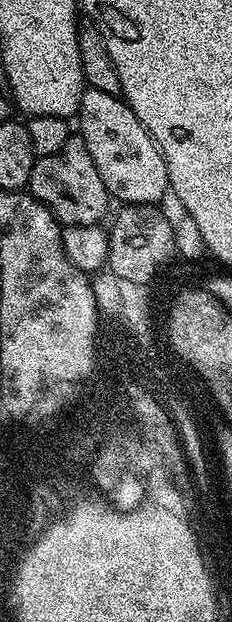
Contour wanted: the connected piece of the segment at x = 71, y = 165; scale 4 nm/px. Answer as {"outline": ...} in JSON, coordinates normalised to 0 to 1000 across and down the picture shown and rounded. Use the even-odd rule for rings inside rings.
{"outline":[[[302,219],[254,244],[220,244],[220,251],[147,259],[116,305],[284,365],[384,363],[384,341],[474,336],[478,314],[457,309],[427,270],[409,270],[409,257],[392,257],[392,244],[375,244],[375,232],[345,219]]]}

